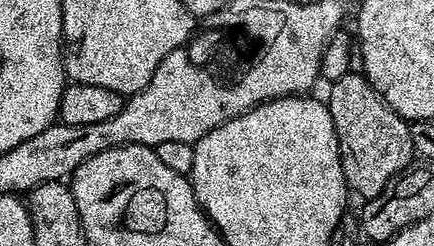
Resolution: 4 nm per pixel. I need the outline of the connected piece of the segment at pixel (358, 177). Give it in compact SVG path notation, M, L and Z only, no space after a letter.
M348 72L336 79L330 86L328 104L332 123L336 127L336 139L340 151L340 163L344 179L351 190L354 189L369 199L383 193L386 186L410 168L415 160L414 144L410 134L410 125L401 117L366 80L361 73Z

